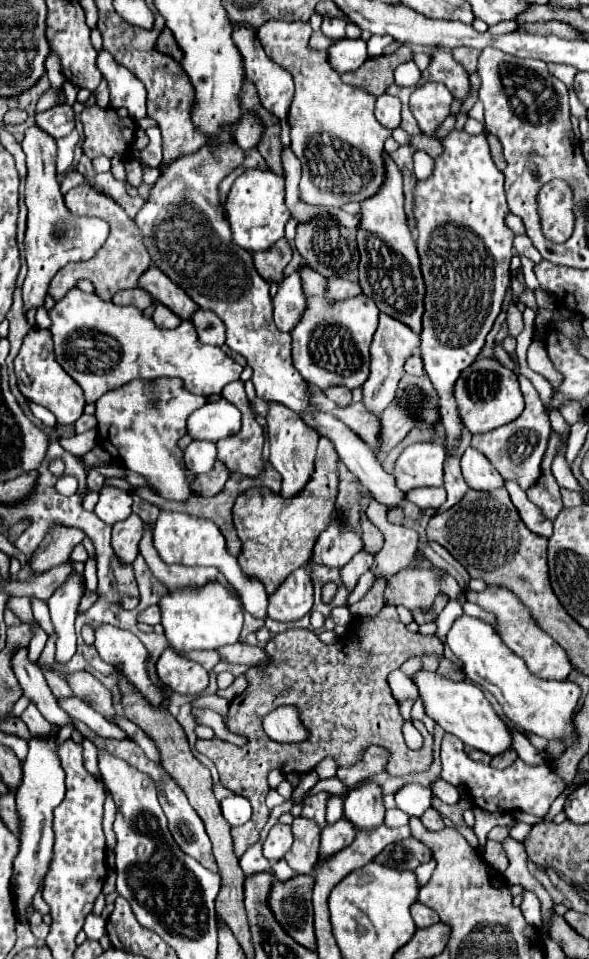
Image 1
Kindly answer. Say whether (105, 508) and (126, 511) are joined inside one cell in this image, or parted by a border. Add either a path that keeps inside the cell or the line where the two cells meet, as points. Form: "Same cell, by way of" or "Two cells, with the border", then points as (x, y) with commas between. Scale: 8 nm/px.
Same cell, by way of (108, 511)

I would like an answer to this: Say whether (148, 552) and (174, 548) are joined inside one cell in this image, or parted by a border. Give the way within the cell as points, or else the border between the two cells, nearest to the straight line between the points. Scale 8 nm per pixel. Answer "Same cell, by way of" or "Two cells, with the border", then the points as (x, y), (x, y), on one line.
Two cells, with the border (153, 527), (153, 544), (164, 563), (180, 564), (188, 567), (215, 567), (219, 571), (220, 576)

